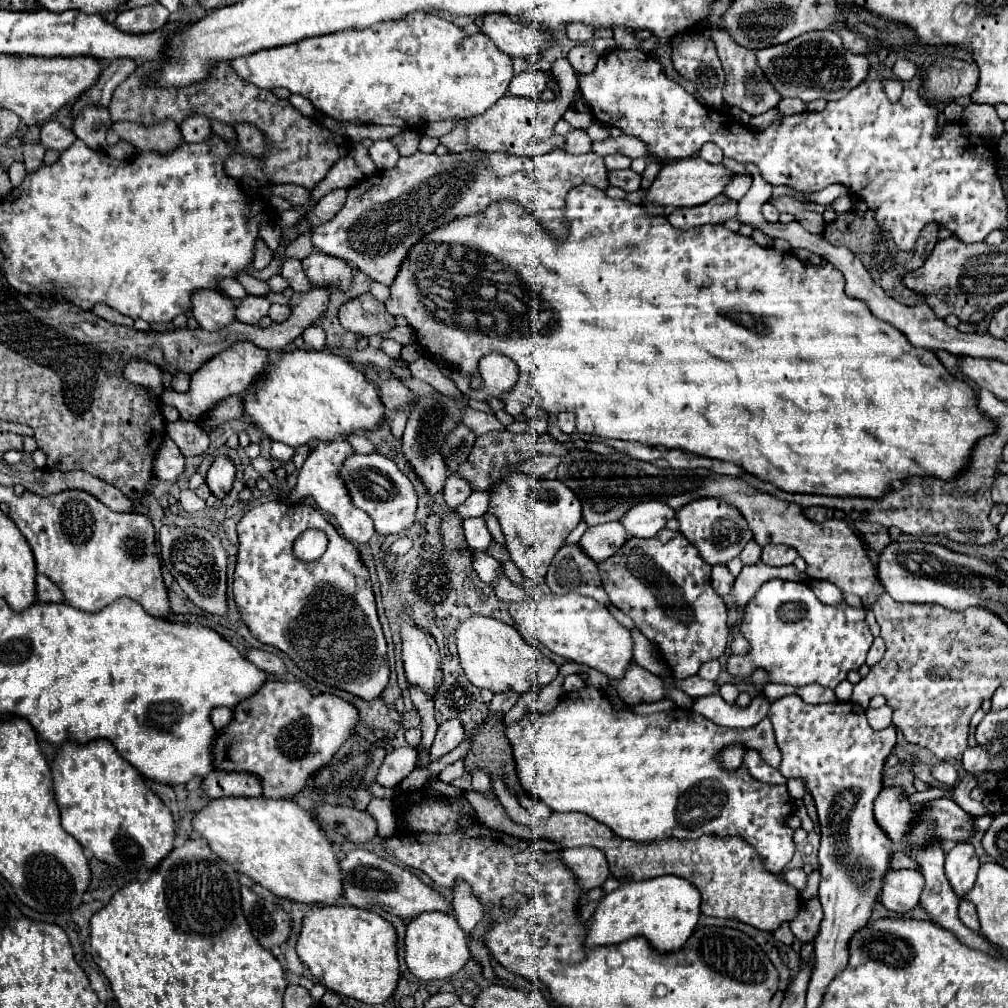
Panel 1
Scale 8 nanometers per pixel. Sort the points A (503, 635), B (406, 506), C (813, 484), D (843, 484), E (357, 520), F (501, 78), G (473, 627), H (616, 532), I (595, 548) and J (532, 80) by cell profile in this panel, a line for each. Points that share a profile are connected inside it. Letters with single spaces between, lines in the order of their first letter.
A G
B
C D
E
F
H I
J

